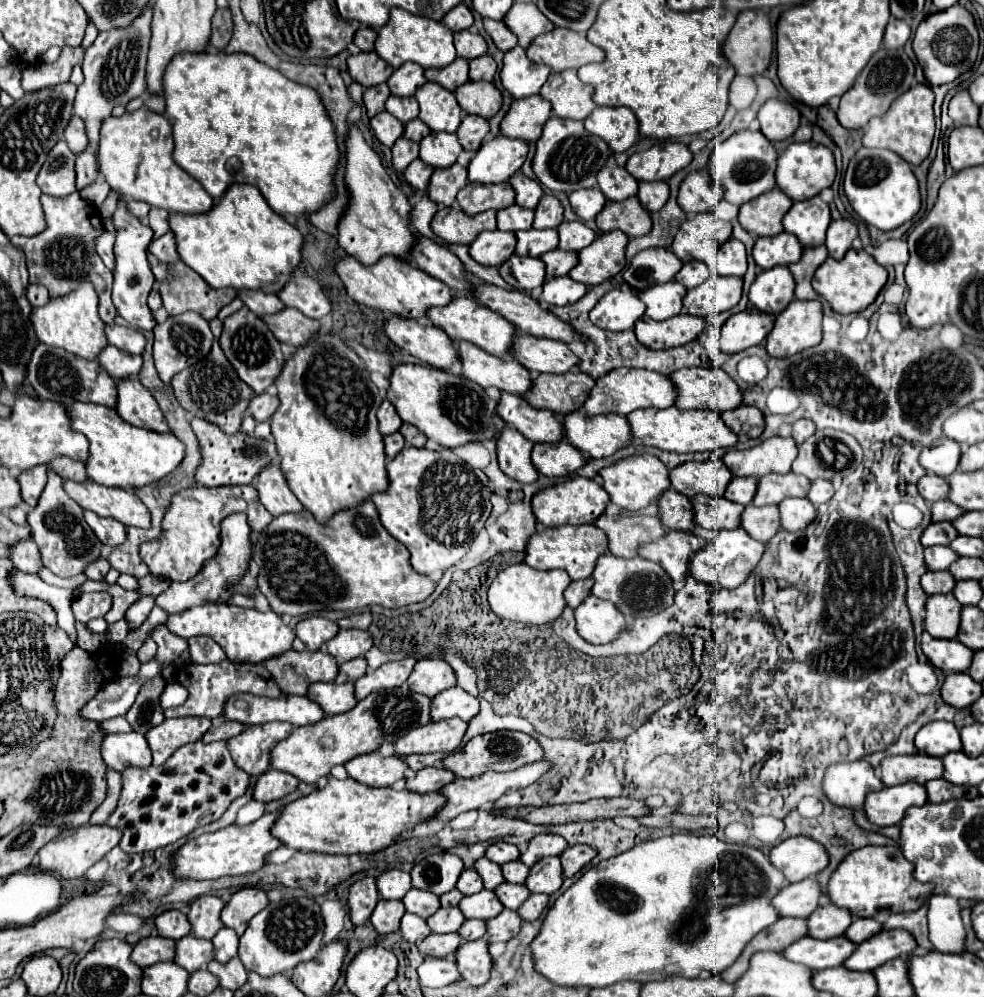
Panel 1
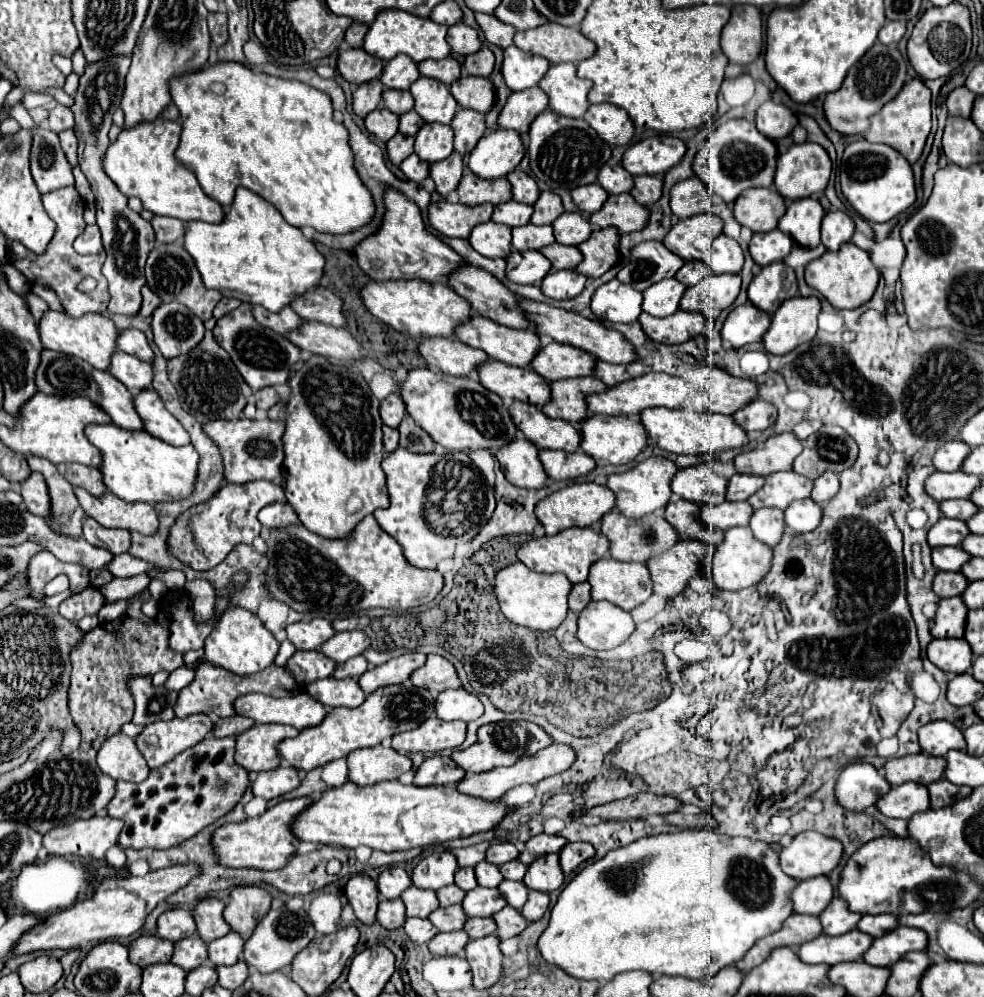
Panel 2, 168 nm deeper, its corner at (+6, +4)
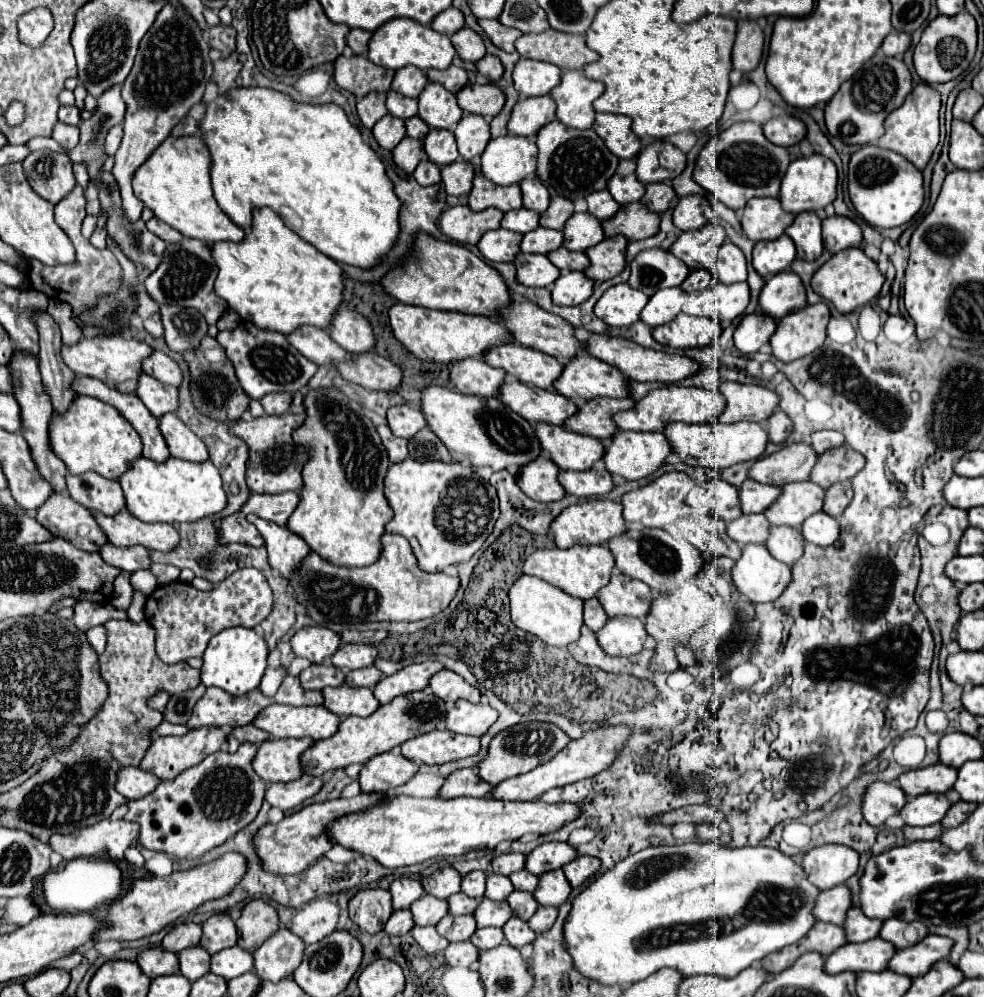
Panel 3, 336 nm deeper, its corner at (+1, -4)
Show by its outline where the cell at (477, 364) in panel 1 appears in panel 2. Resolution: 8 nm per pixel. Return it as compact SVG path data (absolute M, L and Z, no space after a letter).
M489 358L489 364L483 364L483 368L477 370L477 376L485 388L497 392L501 398L543 406L551 396L549 382L531 368L513 368L511 364Z

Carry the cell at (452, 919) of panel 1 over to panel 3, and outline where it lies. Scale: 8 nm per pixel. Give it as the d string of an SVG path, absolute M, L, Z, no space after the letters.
M448 914L438 922L436 930L444 938L448 938L450 942L464 942L464 940L470 940L472 934L476 932L476 920L474 920L474 916L452 916L452 914Z

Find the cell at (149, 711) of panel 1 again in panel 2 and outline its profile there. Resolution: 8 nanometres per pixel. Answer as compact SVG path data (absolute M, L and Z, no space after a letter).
M131 676L127 680L127 688L135 700L135 716L133 724L147 726L157 720L171 720L173 706L177 700L177 692L167 690L165 686L153 686L151 676Z

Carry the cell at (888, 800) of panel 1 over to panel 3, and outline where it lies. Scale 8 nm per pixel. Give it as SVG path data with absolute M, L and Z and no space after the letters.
M922 794L908 800L900 816L908 826L932 826L946 816L950 806L952 800L948 800L946 794Z

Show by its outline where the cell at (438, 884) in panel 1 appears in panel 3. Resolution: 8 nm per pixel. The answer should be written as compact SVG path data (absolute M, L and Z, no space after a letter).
M454 868L438 870L428 880L422 880L424 890L436 898L448 898L460 892L460 882L462 882L462 876Z

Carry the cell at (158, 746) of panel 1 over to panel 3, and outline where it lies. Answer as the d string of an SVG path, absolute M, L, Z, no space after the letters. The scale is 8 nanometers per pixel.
M198 728L188 732L186 736L160 736L148 748L144 760L140 762L140 768L156 774L160 780L170 780L176 778L180 772L200 764L202 758L206 758L208 754L218 752L224 740L226 740L226 732L222 728Z

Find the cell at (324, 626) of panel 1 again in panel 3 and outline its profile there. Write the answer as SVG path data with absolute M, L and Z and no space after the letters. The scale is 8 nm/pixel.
M308 626L292 636L292 650L296 656L308 658L312 664L322 664L340 646L340 636L324 626Z

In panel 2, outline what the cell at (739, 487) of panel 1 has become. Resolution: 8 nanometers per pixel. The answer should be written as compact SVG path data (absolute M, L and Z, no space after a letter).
M733 474L727 484L727 500L739 502L747 500L751 494L755 494L763 486L763 476L745 476L745 474Z

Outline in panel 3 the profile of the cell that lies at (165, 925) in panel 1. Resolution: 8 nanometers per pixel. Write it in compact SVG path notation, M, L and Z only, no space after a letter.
M180 922L176 924L162 940L162 948L168 952L182 952L184 948L192 948L200 942L202 936L202 928L194 922Z

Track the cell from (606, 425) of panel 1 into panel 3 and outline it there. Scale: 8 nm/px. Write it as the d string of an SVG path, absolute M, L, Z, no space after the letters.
M618 432L606 448L606 468L624 480L640 480L656 472L672 452L662 432Z

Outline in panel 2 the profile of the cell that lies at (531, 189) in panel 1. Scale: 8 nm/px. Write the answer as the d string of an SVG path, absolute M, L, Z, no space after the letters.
M515 168L513 172L507 174L507 180L513 190L513 200L523 202L523 204L535 204L535 200L539 198L539 188L529 174Z

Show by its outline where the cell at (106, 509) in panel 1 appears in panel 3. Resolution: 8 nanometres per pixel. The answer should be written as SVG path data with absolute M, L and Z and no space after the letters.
M128 510L116 516L104 516L94 512L98 526L106 532L110 544L120 548L144 546L148 550L172 552L178 546L178 530L172 524L146 524L134 518Z

